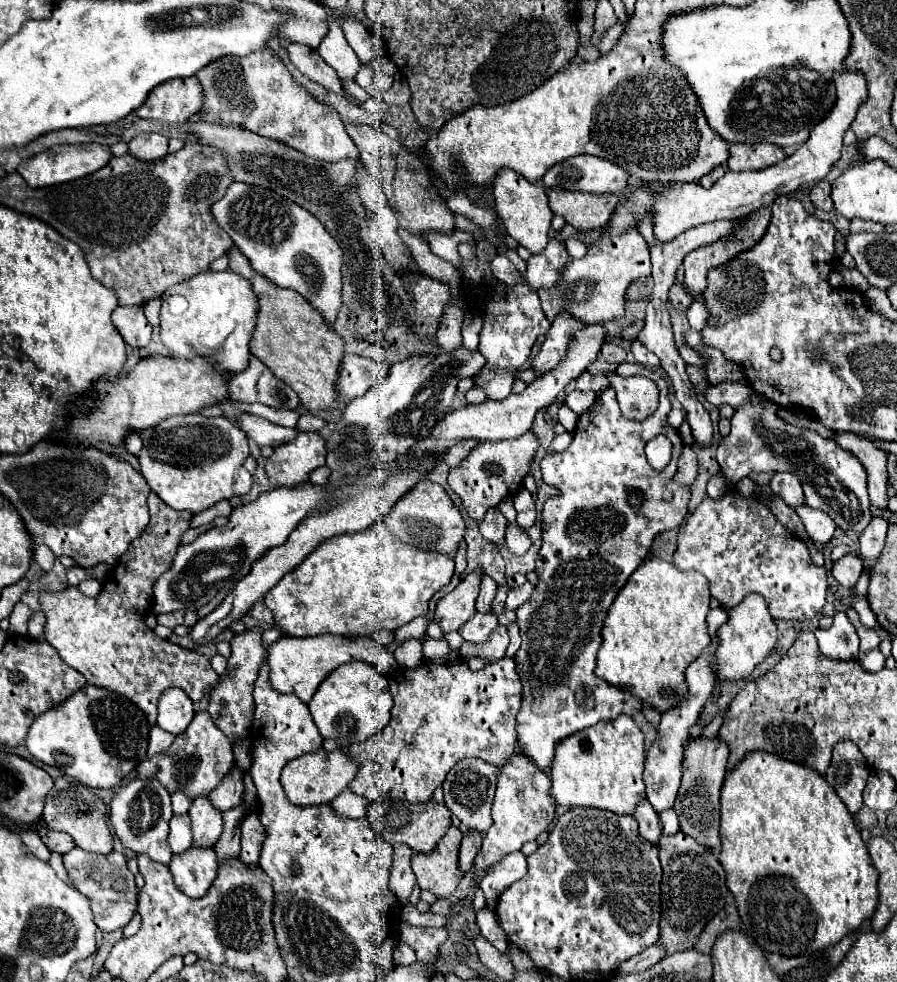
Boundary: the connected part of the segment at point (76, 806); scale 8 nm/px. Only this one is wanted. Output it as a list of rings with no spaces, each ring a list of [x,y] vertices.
[[[58,777],[46,797],[46,807],[44,807],[42,819],[50,829],[68,833],[74,839],[76,847],[80,847],[80,849],[96,851],[96,853],[110,853],[112,851],[114,837],[108,829],[106,803],[98,795],[94,795],[86,785],[72,783],[64,777]]]

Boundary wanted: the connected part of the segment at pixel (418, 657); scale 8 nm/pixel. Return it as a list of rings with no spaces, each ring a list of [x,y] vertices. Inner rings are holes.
[[[408,639],[404,641],[396,651],[394,651],[394,657],[398,661],[400,667],[418,667],[424,657],[422,657],[422,641],[420,639]]]

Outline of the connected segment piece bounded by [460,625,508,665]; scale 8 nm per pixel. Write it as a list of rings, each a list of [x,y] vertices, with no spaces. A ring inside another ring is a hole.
[[[498,625],[494,629],[494,633],[488,637],[488,641],[484,641],[484,643],[474,645],[474,643],[464,641],[462,647],[460,647],[460,655],[464,659],[468,659],[468,657],[480,657],[482,661],[486,661],[490,665],[490,663],[494,663],[494,661],[498,661],[498,659],[504,657],[506,647],[508,647],[508,631],[506,631],[504,625]]]

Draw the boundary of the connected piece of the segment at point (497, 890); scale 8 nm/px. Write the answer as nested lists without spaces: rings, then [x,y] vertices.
[[[522,853],[506,855],[500,863],[492,865],[480,879],[480,889],[484,891],[486,905],[490,909],[496,907],[500,893],[510,887],[514,881],[526,875],[526,857]]]

